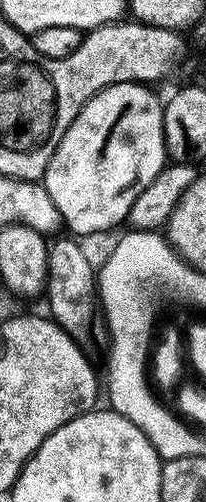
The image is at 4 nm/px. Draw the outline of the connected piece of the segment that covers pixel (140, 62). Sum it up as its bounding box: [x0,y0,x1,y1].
[48,19,184,128]

